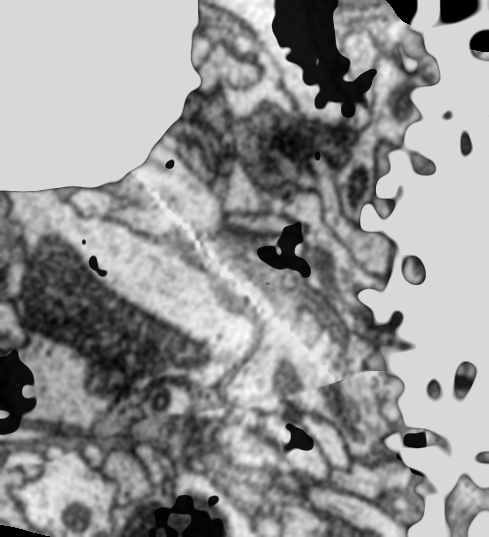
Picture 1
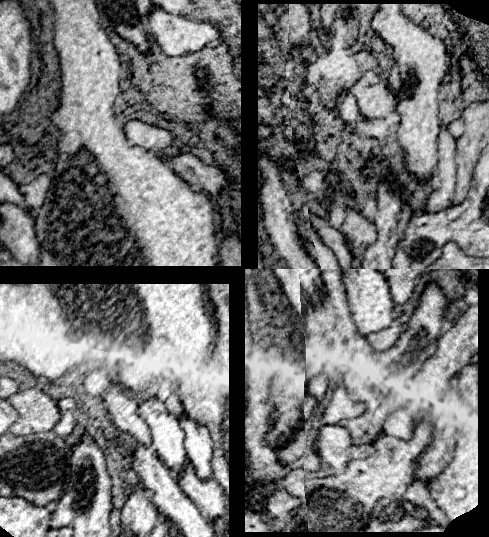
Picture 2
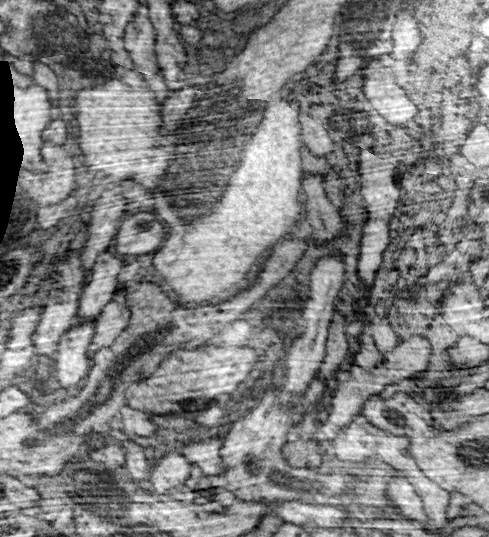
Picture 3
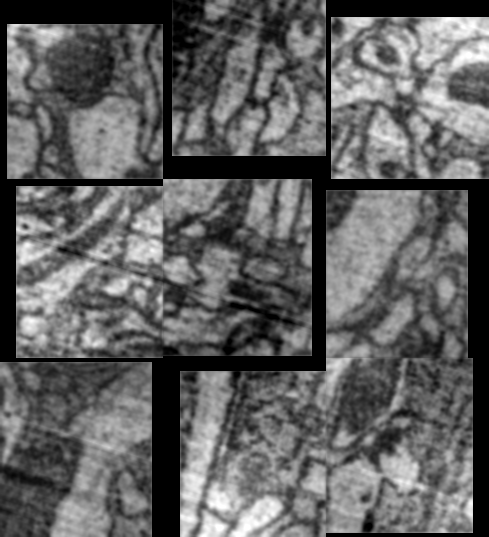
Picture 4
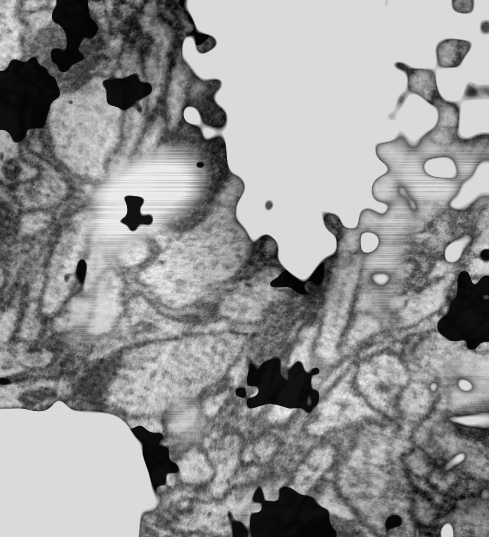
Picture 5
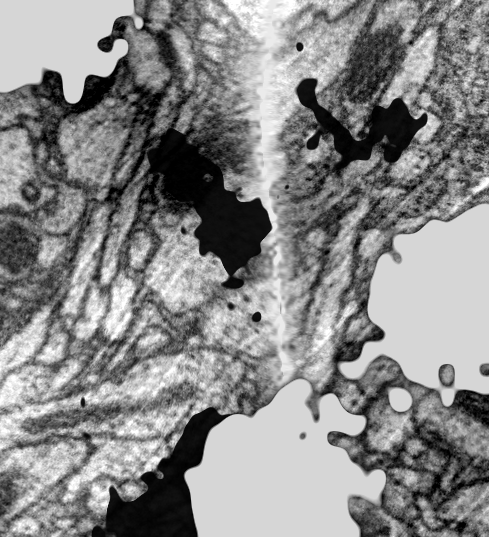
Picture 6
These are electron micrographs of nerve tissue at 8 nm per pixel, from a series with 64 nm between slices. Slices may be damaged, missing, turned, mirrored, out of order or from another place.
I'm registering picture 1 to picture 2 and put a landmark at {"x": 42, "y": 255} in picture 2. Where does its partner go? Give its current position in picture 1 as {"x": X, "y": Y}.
{"x": 37, "y": 332}

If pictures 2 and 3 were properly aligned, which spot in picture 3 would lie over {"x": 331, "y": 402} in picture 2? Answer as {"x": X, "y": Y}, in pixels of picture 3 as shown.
{"x": 198, "y": 437}

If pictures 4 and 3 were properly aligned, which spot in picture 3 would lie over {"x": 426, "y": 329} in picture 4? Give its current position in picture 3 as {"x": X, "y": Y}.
{"x": 312, "y": 320}

